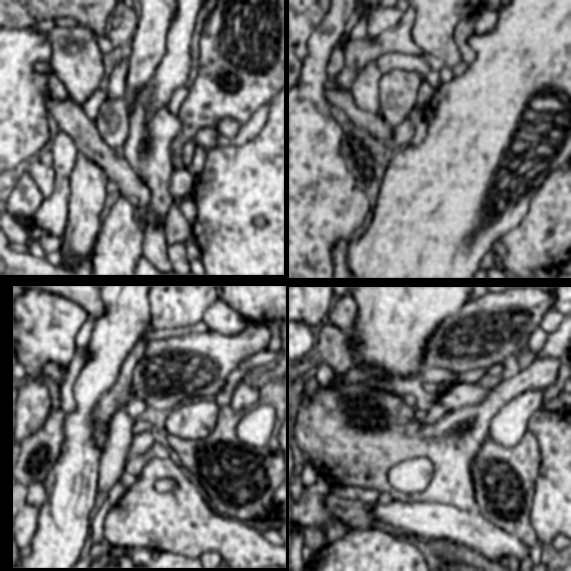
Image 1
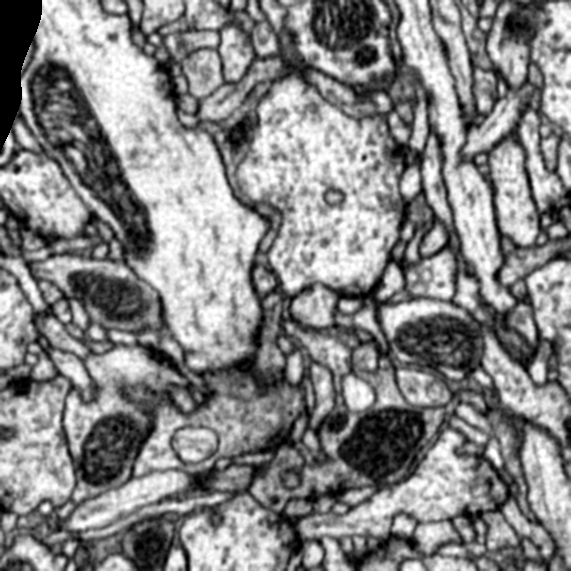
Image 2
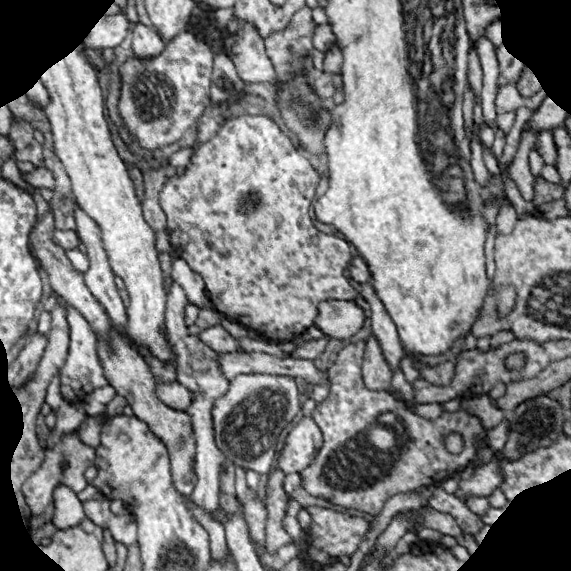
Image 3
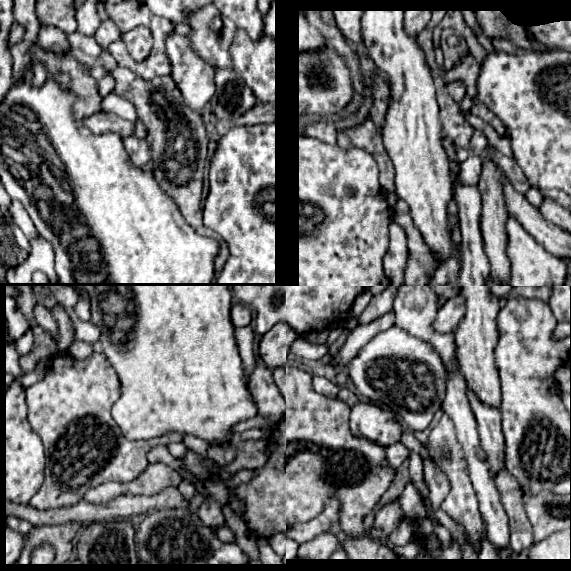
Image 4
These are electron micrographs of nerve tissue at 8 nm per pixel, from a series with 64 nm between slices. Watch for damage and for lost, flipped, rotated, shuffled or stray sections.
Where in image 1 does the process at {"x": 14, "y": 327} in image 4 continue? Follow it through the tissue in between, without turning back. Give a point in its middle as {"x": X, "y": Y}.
{"x": 552, "y": 321}

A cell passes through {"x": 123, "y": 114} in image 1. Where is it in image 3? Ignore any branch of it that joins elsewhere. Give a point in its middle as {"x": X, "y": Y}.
{"x": 67, "y": 239}

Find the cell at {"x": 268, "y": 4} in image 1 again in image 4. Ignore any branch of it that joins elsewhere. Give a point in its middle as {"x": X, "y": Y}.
{"x": 318, "y": 85}

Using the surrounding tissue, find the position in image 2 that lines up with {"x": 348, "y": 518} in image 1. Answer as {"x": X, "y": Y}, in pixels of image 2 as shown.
{"x": 256, "y": 482}

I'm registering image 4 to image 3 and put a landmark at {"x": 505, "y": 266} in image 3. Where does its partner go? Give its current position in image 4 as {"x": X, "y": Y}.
{"x": 112, "y": 391}

